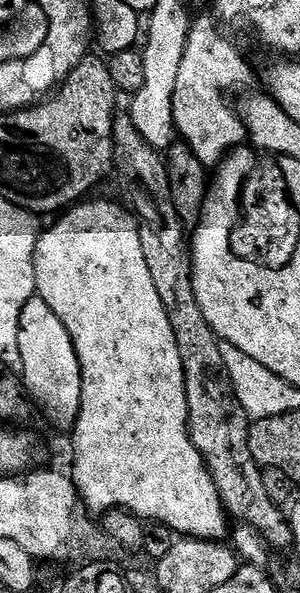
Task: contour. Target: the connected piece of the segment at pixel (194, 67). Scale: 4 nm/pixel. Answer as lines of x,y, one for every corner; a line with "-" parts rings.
196,17
192,23
192,30
188,33
186,51
182,59
182,67
178,67
178,79
174,83
174,123
176,133
181,137
183,144
190,147
190,151
205,167
219,166
220,162
232,152
245,144
246,134
244,122
234,105
228,102
228,93
231,89
240,89
252,81
252,69
246,58
240,54
240,49
223,33
216,29
216,25
208,17

